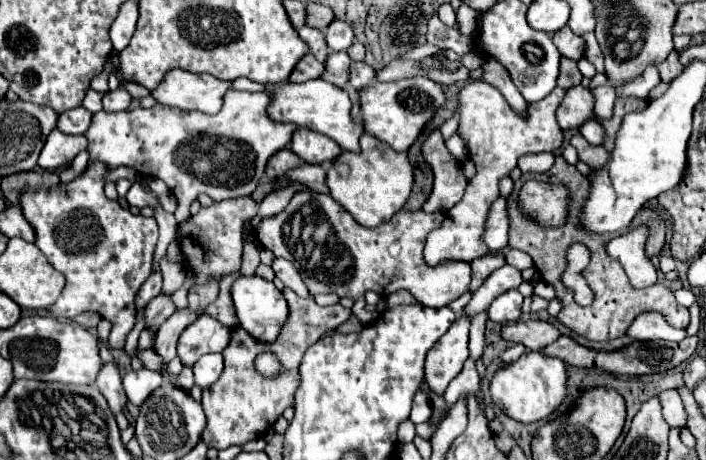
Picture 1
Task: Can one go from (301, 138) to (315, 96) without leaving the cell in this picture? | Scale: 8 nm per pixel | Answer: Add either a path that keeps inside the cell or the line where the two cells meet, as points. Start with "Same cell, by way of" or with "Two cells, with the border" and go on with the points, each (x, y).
Two cells, with the border (297, 127), (307, 127), (312, 131), (326, 135), (326, 137), (330, 137), (330, 139), (338, 143), (343, 150)

